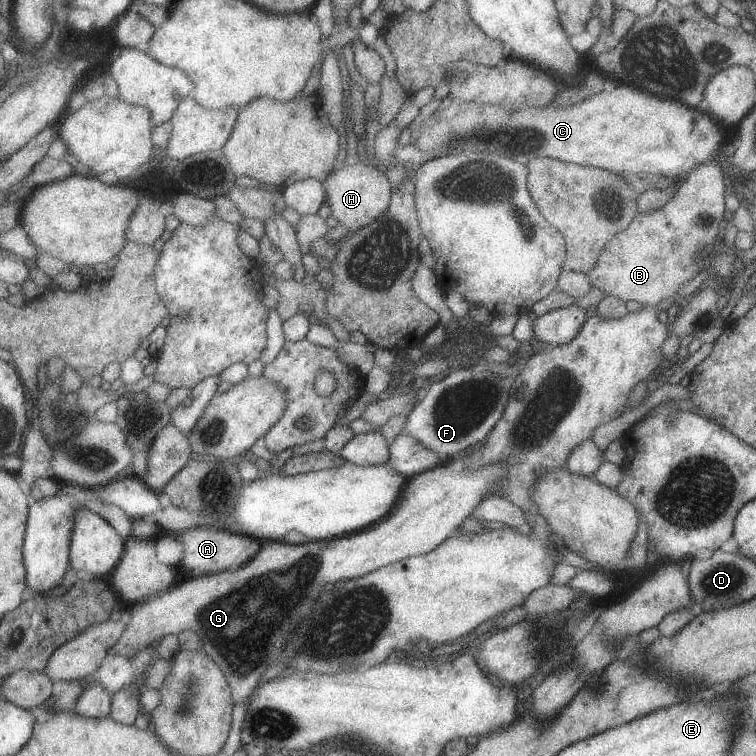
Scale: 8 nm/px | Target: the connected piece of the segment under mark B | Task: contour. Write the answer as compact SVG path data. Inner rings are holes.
M719 160L716 163L705 163L695 167L686 174L684 182L675 187L675 196L660 210L637 214L631 224L619 234L616 234L604 246L604 252L600 254L598 262L591 272L588 272L589 282L592 287L598 288L605 294L610 294L626 302L660 304L662 300L674 298L684 282L692 280L700 274L698 262L694 260L696 252L706 252L706 248L712 248L712 242L723 233L725 210L725 193L729 188L727 180L728 169Z

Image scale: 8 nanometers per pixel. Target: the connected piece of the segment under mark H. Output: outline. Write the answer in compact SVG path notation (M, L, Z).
M342 161L338 169L324 182L328 194L327 202L330 204L333 216L352 232L365 228L366 224L373 223L378 216L385 215L389 211L390 194L393 194L390 182L380 170L376 170L376 167L369 163L359 161L350 165Z

